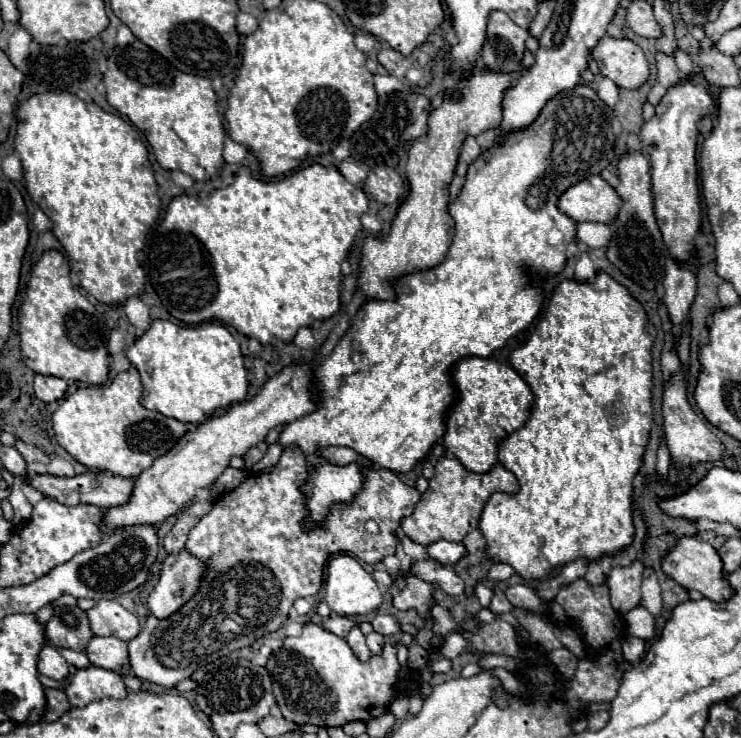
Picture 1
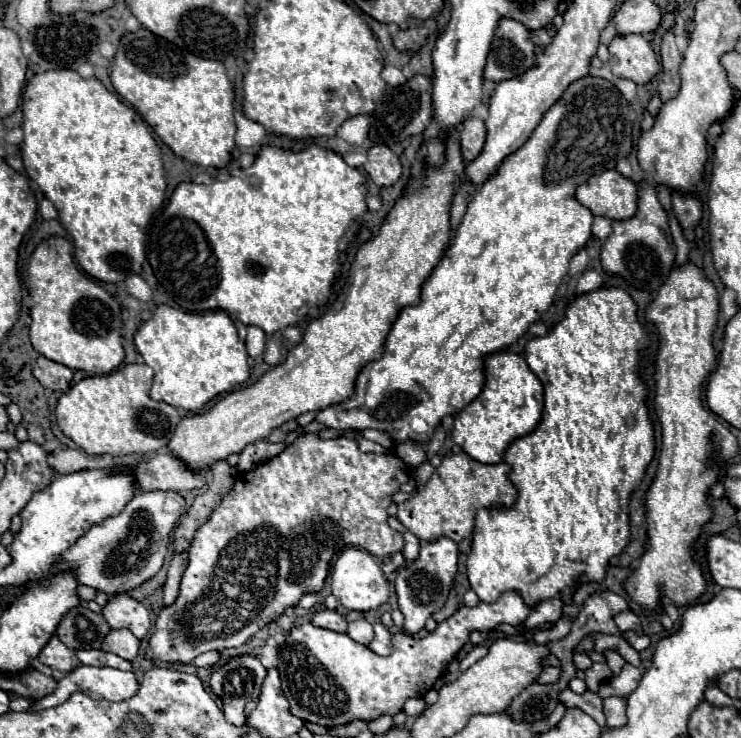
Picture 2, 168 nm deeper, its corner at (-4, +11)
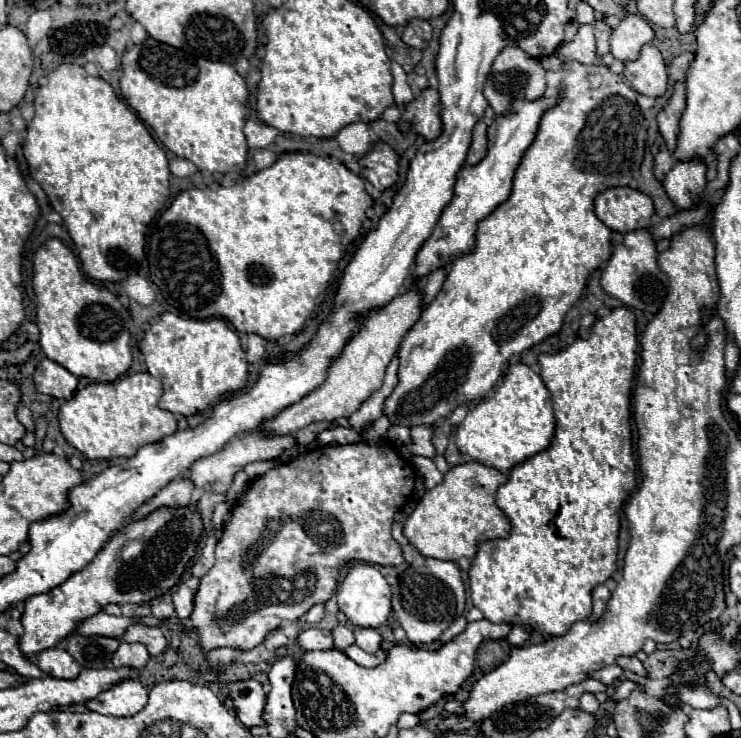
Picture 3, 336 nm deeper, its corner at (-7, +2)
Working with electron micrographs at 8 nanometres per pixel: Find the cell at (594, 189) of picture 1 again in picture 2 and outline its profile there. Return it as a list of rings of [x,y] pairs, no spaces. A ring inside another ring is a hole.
[[[615,169],[593,175],[577,187],[575,197],[593,215],[609,219],[629,219],[637,209],[637,185],[619,175]]]

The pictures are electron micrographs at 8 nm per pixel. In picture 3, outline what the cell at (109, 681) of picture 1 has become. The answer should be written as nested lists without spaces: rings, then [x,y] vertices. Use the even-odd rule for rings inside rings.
[[[124,680],[110,690],[100,692],[94,700],[86,702],[86,706],[98,714],[106,716],[134,716],[148,702],[148,692],[140,684],[140,680]]]

